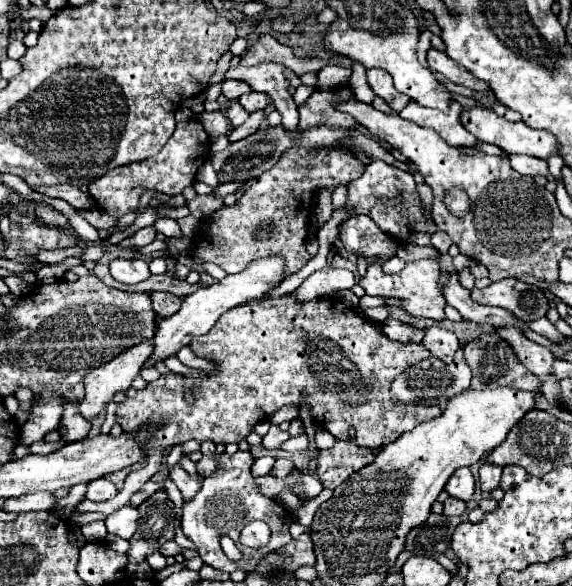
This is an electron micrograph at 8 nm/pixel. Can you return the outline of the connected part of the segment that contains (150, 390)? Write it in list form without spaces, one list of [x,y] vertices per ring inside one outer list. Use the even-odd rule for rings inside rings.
[[[286,293],[282,297],[272,297],[272,299],[262,299],[262,301],[248,301],[244,305],[238,305],[230,311],[226,311],[216,325],[210,329],[210,333],[202,337],[194,337],[190,343],[190,349],[196,353],[196,357],[202,357],[212,363],[214,369],[210,371],[200,371],[202,377],[190,377],[190,375],[180,375],[180,373],[170,373],[170,375],[160,375],[160,379],[148,383],[144,389],[128,389],[126,391],[126,401],[118,405],[116,419],[122,425],[122,429],[128,433],[128,429],[134,429],[132,433],[138,437],[144,453],[148,455],[146,465],[138,471],[132,471],[126,481],[124,489],[118,491],[116,497],[112,497],[106,503],[92,503],[88,499],[78,503],[78,511],[98,511],[104,515],[114,513],[116,509],[124,507],[128,499],[162,467],[164,453],[174,447],[176,443],[186,443],[190,439],[196,441],[214,441],[218,443],[240,443],[246,439],[246,435],[254,429],[258,421],[266,421],[270,413],[278,411],[284,405],[302,405],[302,389],[310,393],[310,407],[318,405],[318,411],[310,411],[312,419],[320,423],[326,431],[330,431],[336,439],[342,441],[356,441],[360,447],[368,449],[380,449],[388,443],[392,443],[396,437],[400,437],[404,431],[414,429],[416,425],[430,421],[438,417],[442,411],[440,407],[406,407],[406,405],[394,405],[390,401],[388,387],[392,379],[406,367],[416,365],[418,361],[426,359],[430,351],[422,343],[400,343],[400,341],[390,341],[380,325],[366,315],[358,313],[356,309],[348,307],[336,297],[318,297],[312,301],[298,301],[294,293]],[[186,393],[194,395],[194,401],[186,401]],[[148,421],[160,421],[156,423],[158,427],[152,427],[148,437],[146,425]],[[356,425],[356,439],[350,439],[348,429]]]

